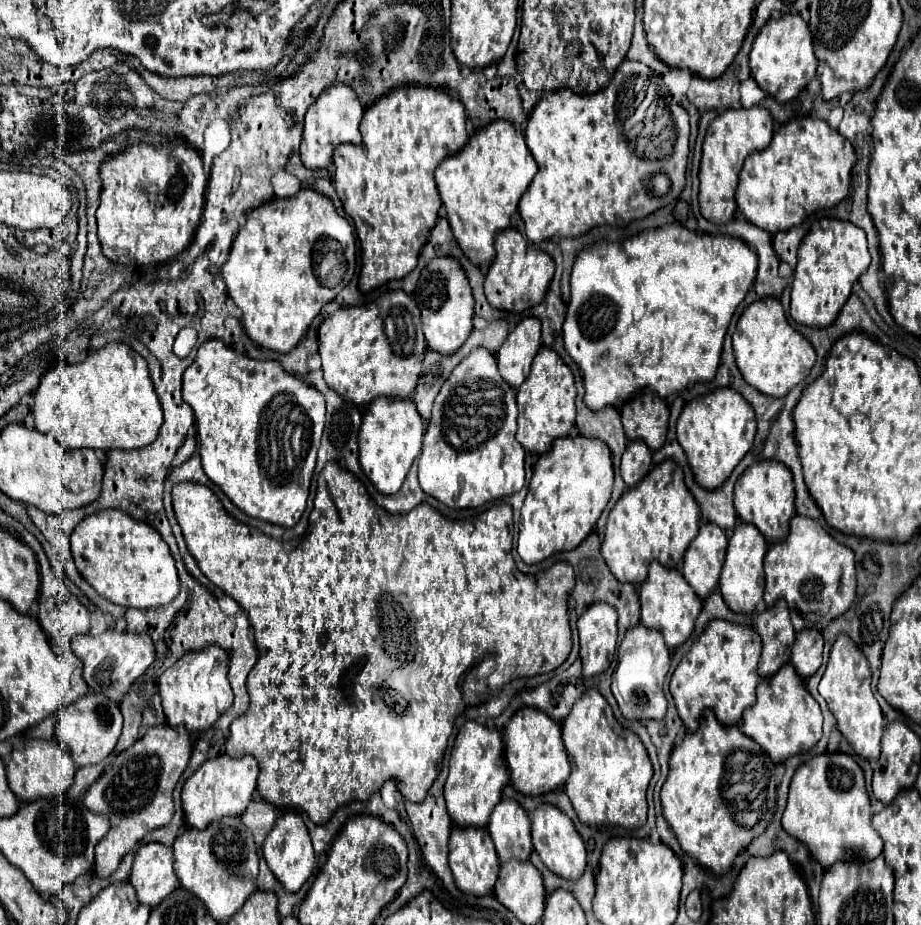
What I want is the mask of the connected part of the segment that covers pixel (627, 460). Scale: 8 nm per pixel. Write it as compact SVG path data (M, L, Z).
M641 440L629 442L623 460L621 460L621 476L629 488L637 486L641 478L651 470L651 450Z

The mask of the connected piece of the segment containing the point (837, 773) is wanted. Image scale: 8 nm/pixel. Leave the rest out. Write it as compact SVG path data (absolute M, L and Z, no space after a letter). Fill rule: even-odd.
M843 752L819 754L807 760L805 764L801 764L791 780L789 800L783 812L783 828L791 836L801 840L811 850L811 854L821 862L823 868L829 868L835 860L845 860L853 856L877 858L883 852L883 840L871 826L871 816L873 812L871 812L871 802L865 788L865 776L861 766L853 760L853 756Z

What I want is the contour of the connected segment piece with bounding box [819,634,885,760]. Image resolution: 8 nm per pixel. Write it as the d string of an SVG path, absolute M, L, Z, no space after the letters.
M839 634L831 646L827 668L819 682L819 694L825 698L829 710L833 712L841 734L847 738L853 750L867 760L879 758L881 732L885 728L885 718L869 684L871 684L871 670L865 654L861 654L861 650L857 650L857 646L853 646L853 642L845 638L845 634Z

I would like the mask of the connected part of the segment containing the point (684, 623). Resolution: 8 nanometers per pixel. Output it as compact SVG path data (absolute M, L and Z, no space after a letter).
M653 562L653 566L649 566L649 574L645 582L641 584L639 598L641 598L641 624L653 630L659 630L669 648L681 646L691 636L703 602L693 592L693 588L685 582L679 570L665 568L659 562Z

